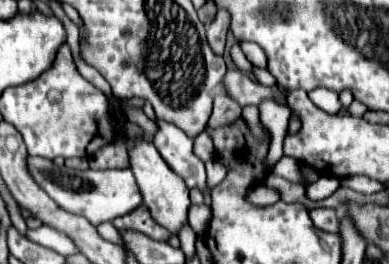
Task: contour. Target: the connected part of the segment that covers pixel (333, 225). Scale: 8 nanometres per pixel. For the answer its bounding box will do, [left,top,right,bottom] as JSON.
[310,209,340,233]

